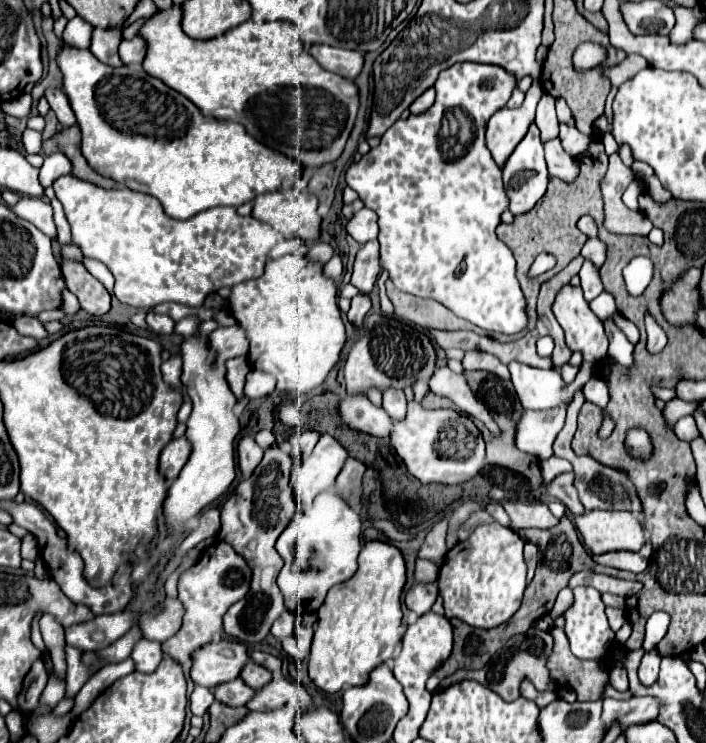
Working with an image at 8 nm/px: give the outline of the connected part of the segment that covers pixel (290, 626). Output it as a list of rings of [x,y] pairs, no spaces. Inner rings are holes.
[[[286,610],[286,612],[272,624],[272,636],[282,642],[284,638],[288,638],[288,636],[294,632],[294,626],[296,626],[296,620],[294,620],[294,616]]]

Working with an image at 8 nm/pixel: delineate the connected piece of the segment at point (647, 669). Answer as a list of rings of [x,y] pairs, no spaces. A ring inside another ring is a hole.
[[[656,648],[648,650],[640,662],[640,668],[638,668],[638,680],[646,686],[652,686],[658,678],[658,666],[660,666],[660,654]]]

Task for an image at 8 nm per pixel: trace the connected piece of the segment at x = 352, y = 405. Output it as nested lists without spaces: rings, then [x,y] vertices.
[[[364,394],[340,398],[338,414],[348,428],[358,430],[358,432],[366,432],[370,436],[386,438],[392,428],[390,416],[380,406],[374,406],[368,400],[368,396],[364,396]]]

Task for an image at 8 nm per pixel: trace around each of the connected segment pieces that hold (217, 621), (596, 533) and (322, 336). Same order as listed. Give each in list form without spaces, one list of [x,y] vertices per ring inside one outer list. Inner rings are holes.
[[[216,540],[212,546],[208,546],[202,554],[202,558],[182,574],[178,582],[178,600],[184,604],[184,622],[182,628],[162,642],[164,656],[174,658],[180,664],[190,662],[190,654],[204,646],[206,642],[212,642],[212,638],[222,634],[222,616],[224,612],[238,600],[242,600],[250,588],[250,568],[240,558],[240,554],[234,552],[234,548],[222,540]]]
[[[590,510],[574,518],[574,526],[582,536],[584,546],[592,554],[612,550],[640,550],[646,542],[642,522],[630,512],[620,510]]]
[[[284,254],[280,258],[266,262],[266,272],[242,284],[232,286],[228,298],[268,298],[268,308],[248,310],[242,318],[242,330],[250,342],[248,348],[248,362],[254,370],[268,372],[276,378],[276,390],[280,392],[310,392],[318,388],[328,372],[340,358],[340,350],[346,344],[346,328],[342,322],[340,308],[336,304],[336,282],[324,276],[324,266],[320,262],[310,262],[306,256],[300,254]]]

